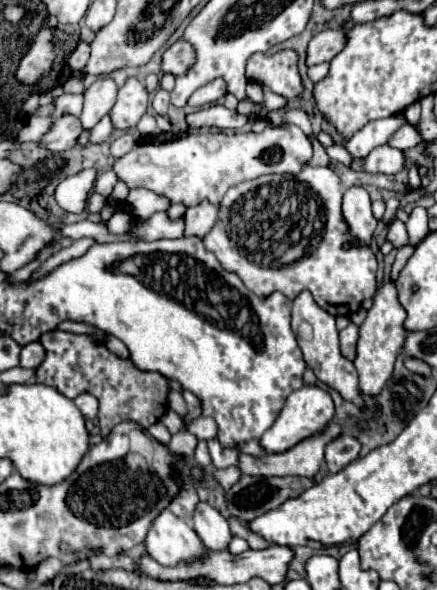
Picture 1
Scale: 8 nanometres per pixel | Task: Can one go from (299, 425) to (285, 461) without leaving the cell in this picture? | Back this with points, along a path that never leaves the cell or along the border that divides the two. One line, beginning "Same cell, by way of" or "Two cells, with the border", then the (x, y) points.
Two cells, with the border (267, 453), (286, 452), (286, 450), (290, 450), (290, 448), (299, 444), (302, 440), (325, 432), (325, 429), (334, 421)

